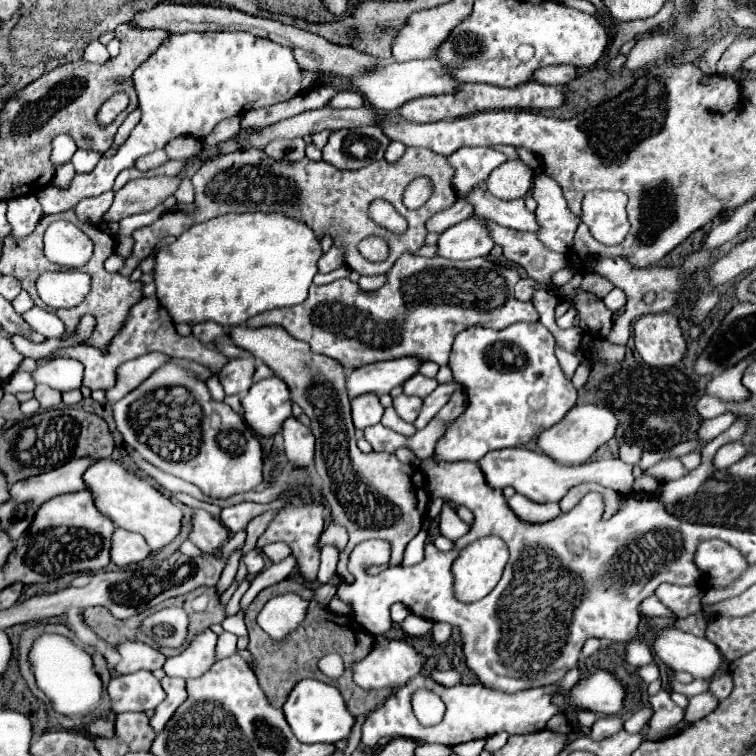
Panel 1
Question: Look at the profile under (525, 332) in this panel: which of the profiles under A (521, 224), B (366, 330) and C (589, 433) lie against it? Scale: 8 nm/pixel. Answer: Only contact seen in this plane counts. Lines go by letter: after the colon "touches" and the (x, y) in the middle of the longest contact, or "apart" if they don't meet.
A: apart
B: touches (485, 327)
C: touches (556, 423)

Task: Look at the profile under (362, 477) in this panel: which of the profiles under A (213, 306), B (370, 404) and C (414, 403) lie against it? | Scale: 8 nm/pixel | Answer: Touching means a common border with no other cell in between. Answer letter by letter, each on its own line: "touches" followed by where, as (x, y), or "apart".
A: touches (236, 325)
B: touches (351, 414)
C: apart

